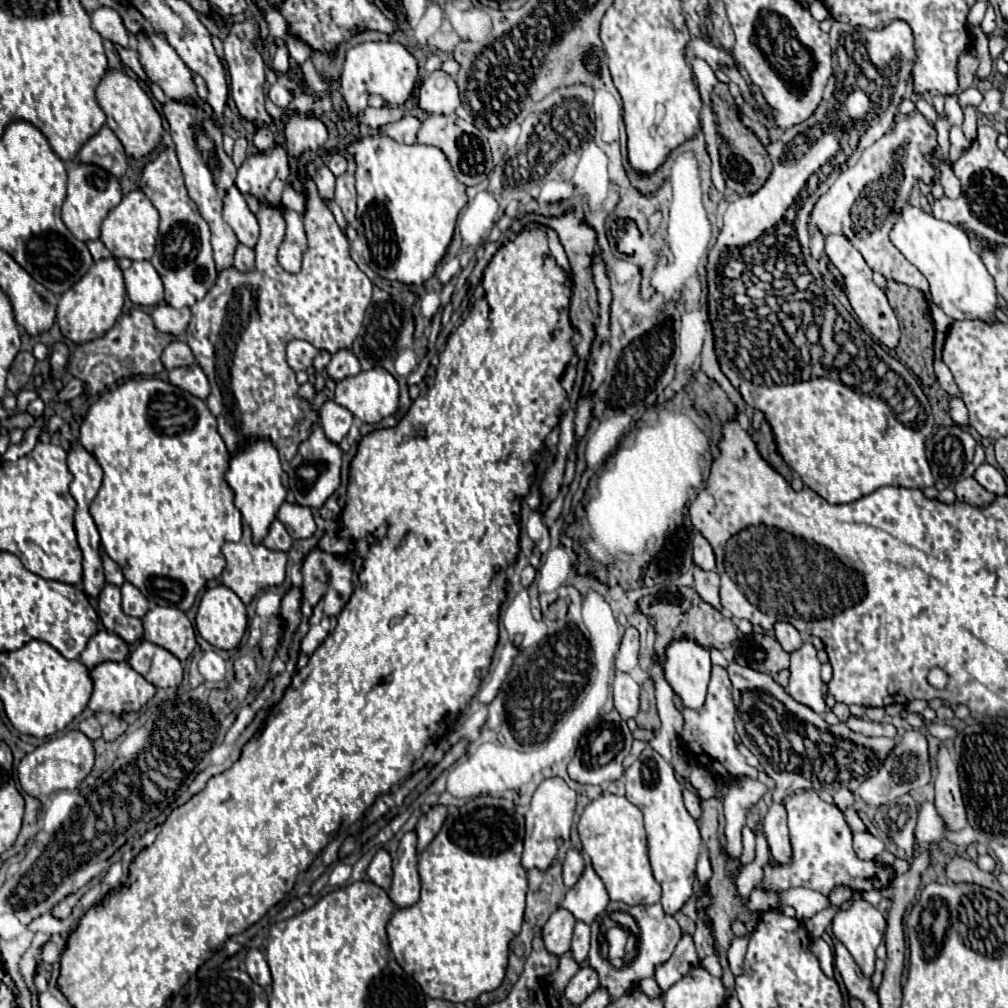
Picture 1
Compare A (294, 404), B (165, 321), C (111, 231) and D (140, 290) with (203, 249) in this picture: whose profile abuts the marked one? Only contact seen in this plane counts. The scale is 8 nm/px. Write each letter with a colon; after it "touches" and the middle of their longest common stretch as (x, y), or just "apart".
A: touches (208, 292)
B: touches (175, 307)
C: touches (158, 219)
D: touches (160, 279)

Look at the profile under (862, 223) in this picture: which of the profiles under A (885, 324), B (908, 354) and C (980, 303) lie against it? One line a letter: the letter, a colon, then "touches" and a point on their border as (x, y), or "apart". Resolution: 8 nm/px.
A: touches (853, 246)
B: touches (906, 284)
C: touches (903, 254)

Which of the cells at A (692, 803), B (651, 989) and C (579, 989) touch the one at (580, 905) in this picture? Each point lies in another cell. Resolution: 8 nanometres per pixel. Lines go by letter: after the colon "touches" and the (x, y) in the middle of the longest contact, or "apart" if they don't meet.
A: apart
B: apart
C: apart

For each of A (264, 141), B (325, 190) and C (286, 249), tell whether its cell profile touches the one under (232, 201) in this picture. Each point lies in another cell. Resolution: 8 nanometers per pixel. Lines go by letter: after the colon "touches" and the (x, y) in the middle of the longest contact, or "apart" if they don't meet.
A: apart
B: apart
C: apart

